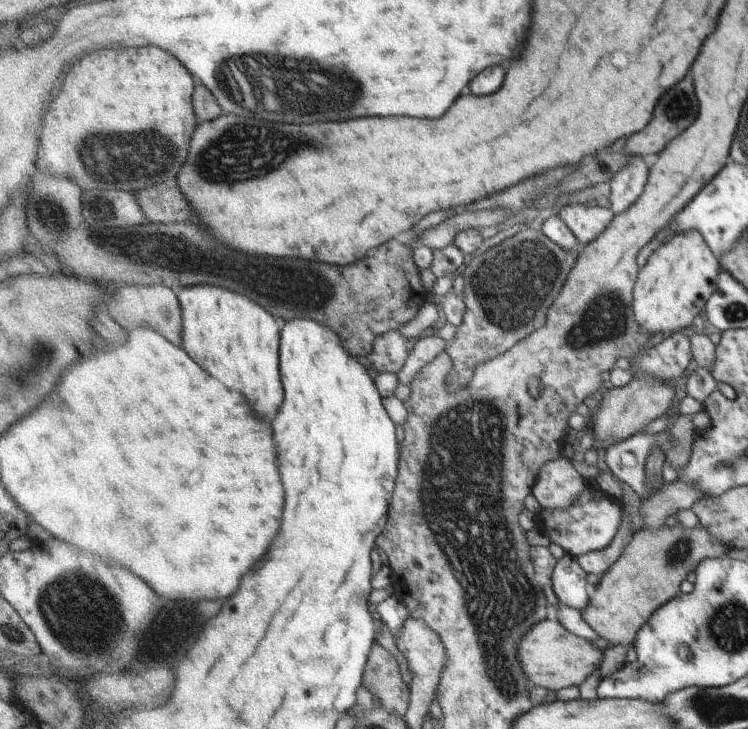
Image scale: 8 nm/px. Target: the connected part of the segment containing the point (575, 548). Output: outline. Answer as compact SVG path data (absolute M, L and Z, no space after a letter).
M584 484L582 494L576 498L570 507L558 510L543 510L542 509L542 530L552 538L552 543L555 543L559 547L562 547L566 554L571 555L574 558L580 555L605 549L614 539L620 538L620 529L623 524L624 514L624 500L620 497L614 497L612 494L602 491L602 496L597 497L593 493L593 490L588 487L588 484Z

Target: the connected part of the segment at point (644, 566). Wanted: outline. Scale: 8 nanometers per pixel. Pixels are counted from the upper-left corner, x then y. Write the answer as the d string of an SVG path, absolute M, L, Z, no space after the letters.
M698 525L695 529L663 526L657 529L638 530L626 545L624 552L614 564L600 576L600 582L590 587L588 604L580 610L582 618L594 630L599 642L606 646L633 646L638 630L646 625L652 616L668 601L678 598L680 584L688 572L694 571L706 557L724 557L732 547L725 545L710 534L707 526Z

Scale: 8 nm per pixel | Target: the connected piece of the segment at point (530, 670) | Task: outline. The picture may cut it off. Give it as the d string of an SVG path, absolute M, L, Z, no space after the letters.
M558 620L540 621L521 641L520 660L523 662L524 674L534 685L544 686L547 690L558 691L560 688L582 684L586 676L600 666L600 658L602 652L598 652L598 648L594 648L588 639L572 634Z

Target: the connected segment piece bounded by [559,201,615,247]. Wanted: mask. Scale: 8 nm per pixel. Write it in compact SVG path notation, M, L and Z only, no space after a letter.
M601 201L596 206L564 205L559 217L583 247L606 232L607 226L615 218L615 211L609 207L603 207Z

